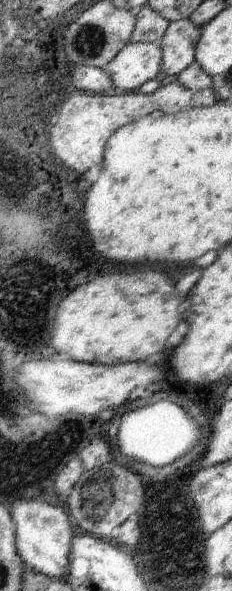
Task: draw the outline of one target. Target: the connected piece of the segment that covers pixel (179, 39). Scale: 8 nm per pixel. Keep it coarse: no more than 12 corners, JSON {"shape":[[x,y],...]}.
{"shape":[[170,22],[158,47],[161,71],[179,75],[195,61],[201,29]]}

